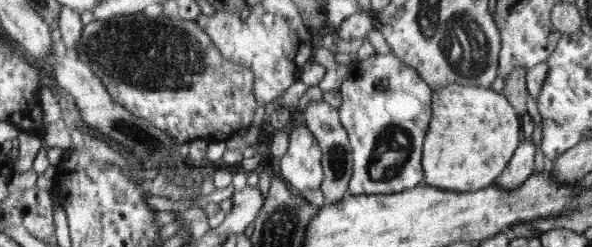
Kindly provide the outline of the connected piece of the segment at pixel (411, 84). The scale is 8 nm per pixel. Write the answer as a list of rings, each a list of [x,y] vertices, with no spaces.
[[[394,53],[373,54],[362,61],[349,65],[348,77],[339,88],[342,103],[338,113],[352,148],[352,175],[348,181],[348,194],[386,195],[412,190],[422,181],[422,141],[433,118],[433,90],[409,64],[398,59]]]

